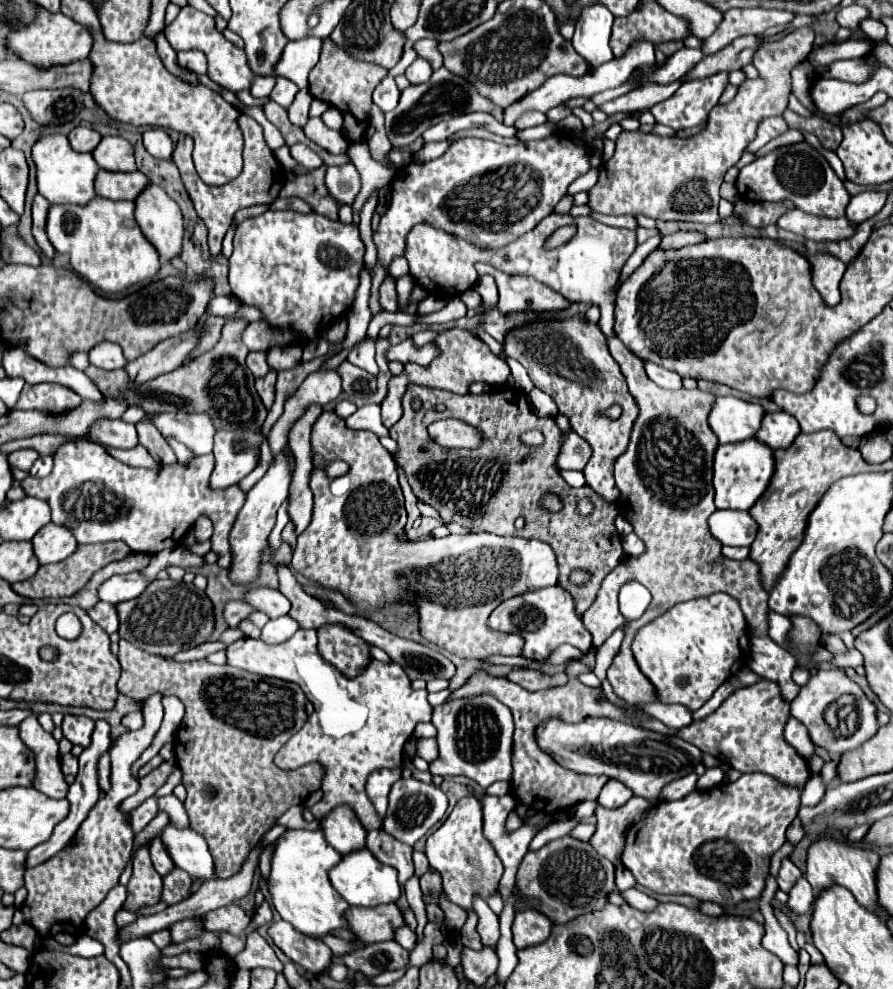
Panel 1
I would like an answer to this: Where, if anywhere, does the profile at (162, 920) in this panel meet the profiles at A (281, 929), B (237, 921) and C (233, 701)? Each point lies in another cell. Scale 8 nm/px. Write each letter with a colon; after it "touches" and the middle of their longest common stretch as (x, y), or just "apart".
A: apart
B: touches (219, 907)
C: touches (240, 868)

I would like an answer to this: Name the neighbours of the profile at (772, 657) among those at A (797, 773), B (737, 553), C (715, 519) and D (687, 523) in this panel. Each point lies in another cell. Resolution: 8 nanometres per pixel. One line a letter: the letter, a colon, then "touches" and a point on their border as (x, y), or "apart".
A: touches (779, 688)
B: apart
C: apart
D: touches (759, 636)

